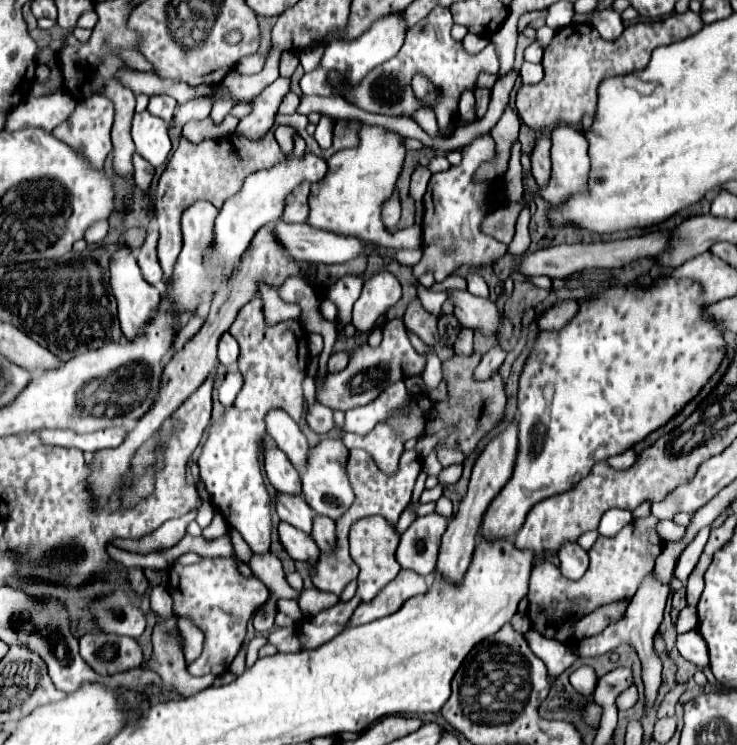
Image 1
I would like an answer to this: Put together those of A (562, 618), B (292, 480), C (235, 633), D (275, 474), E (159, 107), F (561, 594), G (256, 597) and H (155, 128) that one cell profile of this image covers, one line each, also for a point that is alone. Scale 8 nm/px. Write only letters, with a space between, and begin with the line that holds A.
A F
B D
C G
E
H

